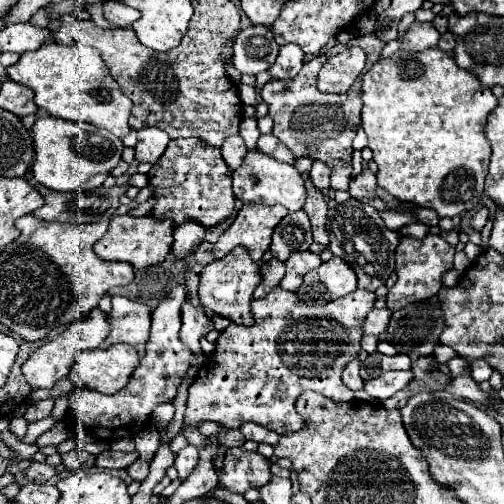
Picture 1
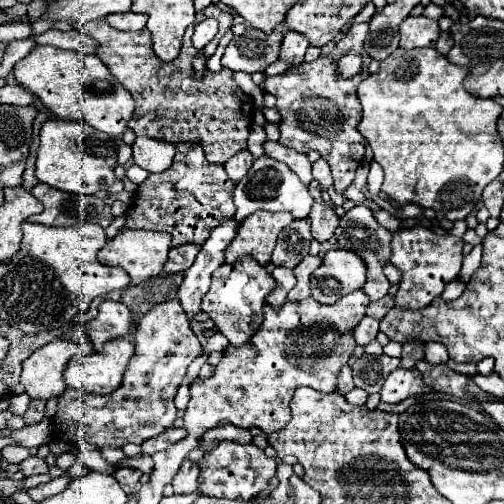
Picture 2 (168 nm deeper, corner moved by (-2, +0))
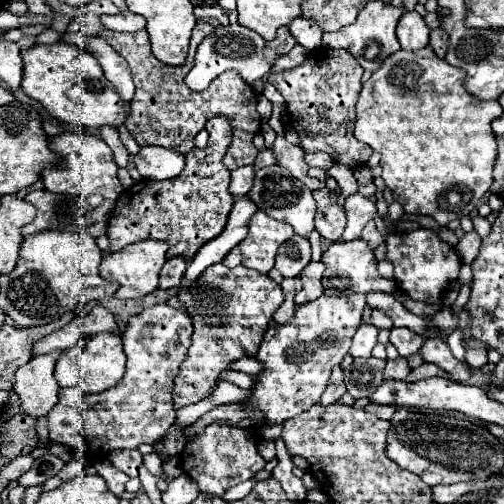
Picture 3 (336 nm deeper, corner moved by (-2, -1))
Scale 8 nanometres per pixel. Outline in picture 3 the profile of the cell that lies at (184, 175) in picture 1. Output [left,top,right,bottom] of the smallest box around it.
[108,142,234,258]

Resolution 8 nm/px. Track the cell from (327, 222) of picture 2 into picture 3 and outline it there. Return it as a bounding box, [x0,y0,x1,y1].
[316,192,346,242]

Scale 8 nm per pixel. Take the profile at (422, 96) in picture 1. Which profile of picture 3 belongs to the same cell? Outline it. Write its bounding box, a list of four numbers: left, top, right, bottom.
[354,46,502,226]

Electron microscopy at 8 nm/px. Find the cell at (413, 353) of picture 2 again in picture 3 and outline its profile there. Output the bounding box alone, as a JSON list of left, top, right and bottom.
[384,358,410,380]

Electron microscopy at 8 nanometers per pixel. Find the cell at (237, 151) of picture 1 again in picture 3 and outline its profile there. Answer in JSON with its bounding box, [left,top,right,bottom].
[230,166,254,198]

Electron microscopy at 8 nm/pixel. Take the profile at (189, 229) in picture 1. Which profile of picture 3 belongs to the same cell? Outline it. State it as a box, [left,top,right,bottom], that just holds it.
[160,258,188,288]

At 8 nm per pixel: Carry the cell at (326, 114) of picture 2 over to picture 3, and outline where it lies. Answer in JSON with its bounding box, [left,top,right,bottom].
[268,48,372,168]

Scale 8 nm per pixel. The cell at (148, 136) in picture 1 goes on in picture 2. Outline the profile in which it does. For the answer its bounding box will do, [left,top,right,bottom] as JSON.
[132,137,176,173]

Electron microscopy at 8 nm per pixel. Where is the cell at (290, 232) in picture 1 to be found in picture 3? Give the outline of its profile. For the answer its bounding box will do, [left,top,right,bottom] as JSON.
[276,234,310,276]

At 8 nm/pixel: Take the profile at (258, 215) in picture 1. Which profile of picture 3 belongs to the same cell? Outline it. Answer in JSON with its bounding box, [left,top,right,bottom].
[222,210,294,274]

